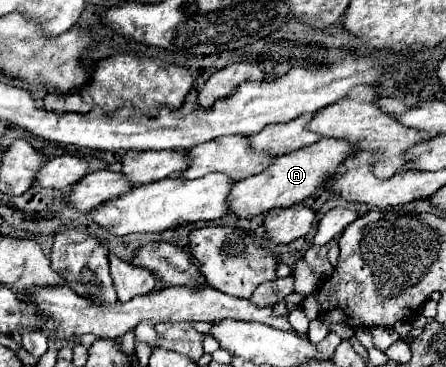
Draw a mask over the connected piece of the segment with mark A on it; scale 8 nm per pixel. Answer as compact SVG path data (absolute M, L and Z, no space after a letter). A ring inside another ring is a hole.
M320 139L314 145L274 157L270 167L266 167L262 173L234 183L230 191L230 213L240 219L252 219L256 215L268 213L274 207L286 209L302 203L306 197L322 189L326 175L336 171L336 167L350 155L350 151L350 145L342 139Z

